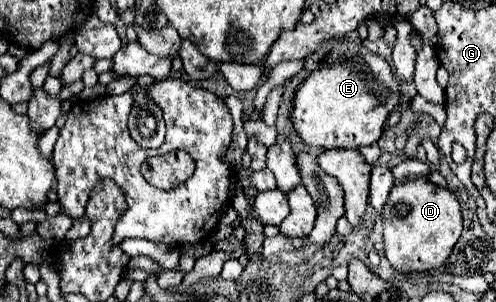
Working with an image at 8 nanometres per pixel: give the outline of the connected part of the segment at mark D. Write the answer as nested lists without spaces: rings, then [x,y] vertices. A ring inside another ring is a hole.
[[[424,179],[404,181],[392,187],[392,193],[382,209],[384,219],[384,249],[390,265],[402,273],[428,271],[440,267],[452,247],[460,239],[462,215],[456,197],[438,185]]]

